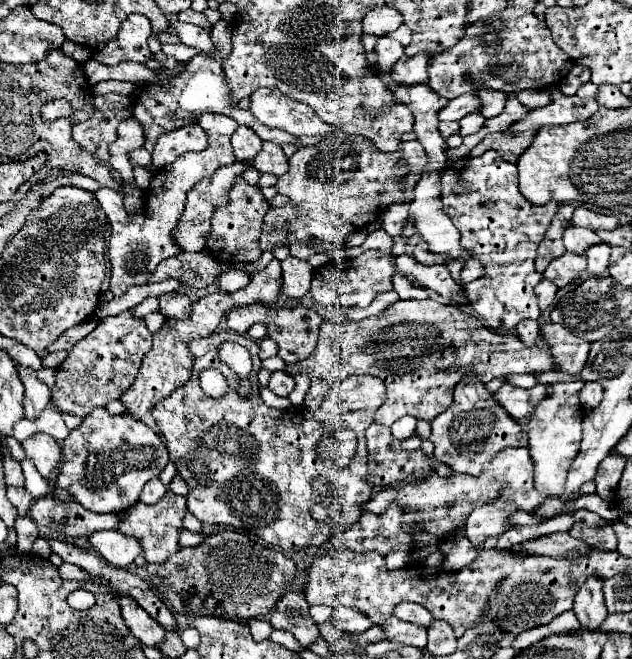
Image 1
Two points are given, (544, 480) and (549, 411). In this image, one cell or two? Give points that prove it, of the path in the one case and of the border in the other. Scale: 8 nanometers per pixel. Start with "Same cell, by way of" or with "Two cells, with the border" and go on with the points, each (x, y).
Same cell, by way of (547, 446)

